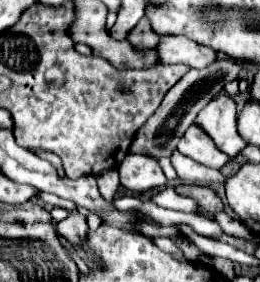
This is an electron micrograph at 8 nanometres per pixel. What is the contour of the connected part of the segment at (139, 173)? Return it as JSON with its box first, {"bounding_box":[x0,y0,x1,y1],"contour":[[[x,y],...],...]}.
{"bounding_box":[119,153,167,193],"contour":[[[127,153],[125,161],[119,165],[119,177],[121,185],[131,193],[143,193],[167,185],[167,177],[161,171],[159,163],[145,155]]]}

